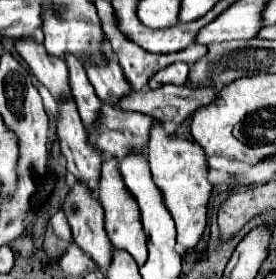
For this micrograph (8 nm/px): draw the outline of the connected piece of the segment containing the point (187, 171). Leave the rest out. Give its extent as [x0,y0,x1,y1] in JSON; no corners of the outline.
[148,126,212,250]

